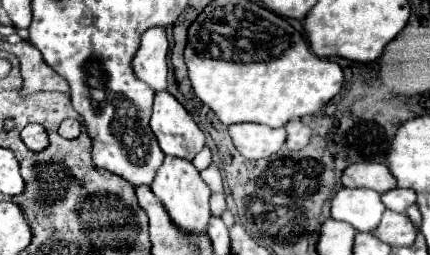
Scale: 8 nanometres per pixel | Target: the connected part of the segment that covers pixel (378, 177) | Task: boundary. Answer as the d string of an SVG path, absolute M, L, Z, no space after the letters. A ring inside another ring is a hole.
M363 161L363 163L353 163L343 171L341 183L345 187L369 187L379 193L385 193L393 187L397 187L397 179L389 171L385 163L373 163L373 161Z

